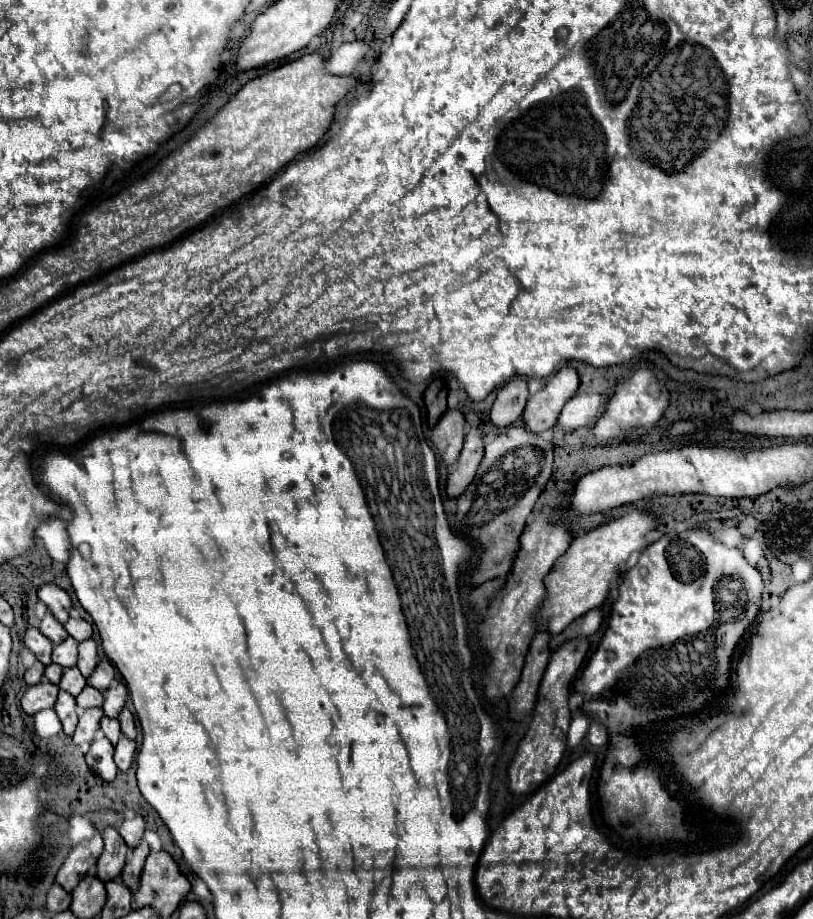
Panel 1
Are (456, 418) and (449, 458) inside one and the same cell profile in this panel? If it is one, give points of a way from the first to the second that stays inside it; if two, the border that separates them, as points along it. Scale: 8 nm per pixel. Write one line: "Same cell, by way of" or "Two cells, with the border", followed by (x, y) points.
Same cell, by way of (451, 452)

